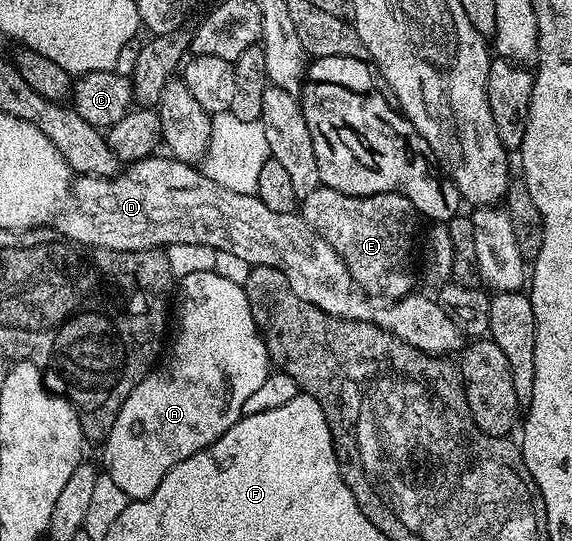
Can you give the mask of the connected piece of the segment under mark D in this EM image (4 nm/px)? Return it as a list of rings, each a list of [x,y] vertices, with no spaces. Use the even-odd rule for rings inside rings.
[[[154,153],[148,159],[141,159],[138,163],[128,164],[120,173],[106,177],[104,175],[77,175],[71,183],[71,202],[56,216],[55,227],[65,238],[82,243],[85,247],[102,247],[103,249],[111,249],[112,251],[151,251],[154,249],[168,249],[171,245],[207,245],[214,247],[218,253],[225,251],[229,255],[234,255],[237,259],[249,263],[253,267],[274,267],[279,269],[279,273],[283,273],[283,277],[287,277],[287,281],[291,285],[291,289],[295,293],[295,297],[299,297],[303,301],[307,301],[311,305],[315,305],[320,311],[325,311],[329,315],[334,315],[340,319],[358,319],[364,323],[373,323],[377,327],[381,327],[387,333],[391,333],[395,337],[399,337],[403,341],[407,341],[412,347],[417,347],[421,351],[425,351],[428,355],[439,355],[442,357],[452,356],[454,353],[460,352],[463,347],[463,336],[459,329],[455,329],[455,325],[451,322],[451,317],[447,317],[447,313],[443,313],[443,309],[437,303],[436,298],[425,295],[417,295],[418,293],[410,293],[401,296],[396,301],[386,302],[386,307],[381,303],[376,303],[373,299],[368,299],[365,295],[357,292],[355,284],[355,276],[347,269],[345,263],[332,245],[323,237],[319,237],[317,231],[312,231],[306,219],[302,219],[297,213],[275,213],[275,209],[267,209],[267,205],[263,205],[263,201],[259,201],[256,195],[244,195],[243,193],[231,193],[231,189],[223,189],[223,185],[219,185],[215,181],[211,181],[202,173],[194,164],[184,163],[172,157],[166,157],[164,154]]]

